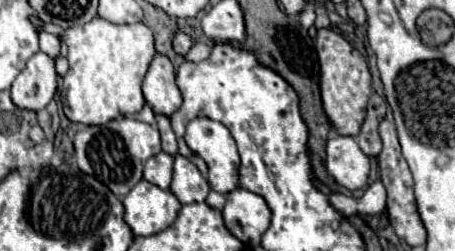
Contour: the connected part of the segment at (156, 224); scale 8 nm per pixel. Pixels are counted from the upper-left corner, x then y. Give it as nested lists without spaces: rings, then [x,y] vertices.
[[[141,179],[123,199],[125,221],[135,235],[155,235],[167,229],[179,209],[179,199],[165,189]]]

